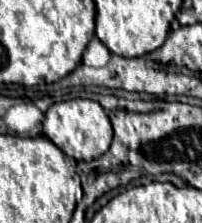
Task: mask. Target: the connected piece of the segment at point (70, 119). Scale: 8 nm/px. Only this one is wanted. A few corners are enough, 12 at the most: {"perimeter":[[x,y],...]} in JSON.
{"perimeter":[[94,100],[52,104],[44,134],[68,156],[94,160],[112,124]]}

